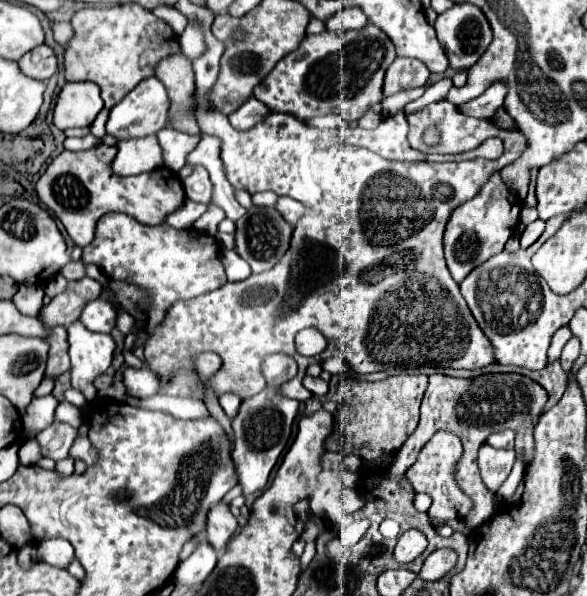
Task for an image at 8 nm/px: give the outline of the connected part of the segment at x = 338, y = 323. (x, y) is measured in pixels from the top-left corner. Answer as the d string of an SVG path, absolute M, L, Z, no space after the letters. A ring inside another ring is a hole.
M439 101L439 103L431 103L431 105L427 105L425 109L421 109L421 111L417 111L417 113L411 113L411 115L408 115L407 117L408 123L409 123L409 132L408 132L408 141L411 147L414 149L420 150L420 151L425 151L426 149L430 149L428 145L426 145L423 141L423 133L425 133L425 129L429 129L429 127L435 127L437 131L439 131L439 143L437 145L431 145L431 151L440 152L440 154L459 154L459 153L465 153L465 151L471 151L471 149L475 149L475 147L479 147L485 139L489 139L489 137L499 137L501 141L503 141L503 145L505 145L505 151L503 151L503 155L499 157L499 159L495 159L495 161L487 161L487 159L473 159L473 161L463 161L463 163L399 163L399 161L387 161L387 159L383 159L383 157L379 157L377 153L373 153L373 151L369 151L369 149L363 149L363 147L355 147L352 145L352 140L353 139L353 131L355 129L361 129L359 127L356 128L346 128L346 130L343 131L338 131L335 132L335 127L333 129L325 129L325 131L321 131L319 129L315 129L315 135L301 135L301 139L299 139L299 171L295 169L295 194L299 194L299 191L306 191L308 194L307 195L307 203L311 201L311 191L313 188L313 191L315 191L315 183L319 185L319 189L321 189L321 199L317 201L317 203L313 203L313 205L305 205L303 202L301 202L304 207L305 211L303 212L303 216L301 219L297 222L295 225L295 231L293 231L293 239L291 239L291 247L289 247L289 251L283 255L283 259L273 267L273 269L269 269L269 271L265 271L265 273L259 273L259 275L251 275L251 277L247 277L245 281L237 281L237 283L225 283L223 287L219 287L219 289L215 289L215 291L209 291L209 293L203 293L203 295L199 295L199 297L195 297L195 299L187 299L187 301L179 301L179 303L175 303L171 309L169 309L169 313L167 313L167 317L165 317L165 321L157 327L157 331L149 337L149 341L145 343L145 361L147 361L147 365L149 365L149 369L155 373L155 375L159 375L159 379L161 379L161 383L165 383L165 381L169 381L169 379L173 379L173 375L177 373L177 371L181 371L181 369L185 369L185 371L191 371L193 375L195 375L195 381L197 381L197 391L195 391L195 399L205 399L205 391L207 389L211 389L217 397L219 395L225 395L225 393L235 393L235 395L239 395L239 399L249 399L251 395L257 395L259 391L263 391L265 389L265 379L263 379L263 375L261 375L261 361L263 361L263 357L265 355L269 355L269 353L287 353L287 355L291 355L295 361L297 361L297 365L299 365L299 371L297 371L297 375L291 379L291 381L287 381L287 383L283 383L281 385L281 395L283 397L289 397L289 399L297 399L297 401L307 401L309 397L313 397L313 393L311 391L307 391L305 387L303 387L303 383L301 383L301 379L305 377L305 367L309 365L309 363L313 363L313 357L309 359L309 357L303 357L303 355L299 355L299 353L295 353L295 333L297 331L301 331L301 329L305 329L305 327L315 327L317 331L321 331L323 333L323 337L327 339L327 347L325 347L325 351L321 353L321 355L317 355L315 357L315 361L323 361L323 359L327 359L327 357L333 357L333 355L345 355L345 359L347 359L347 363L351 365L351 369L355 371L355 373L375 373L375 371L385 371L385 369L403 369L403 367L451 367L451 369L481 369L481 367L487 367L487 365L491 365L491 363L495 363L495 357L493 357L493 347L491 347L491 341L485 337L485 333L481 331L481 327L477 325L477 321L475 321L475 317L471 315L471 311L469 311L469 307L467 307L467 303L465 303L465 299L463 299L463 295L459 293L459 285L453 281L453 277L451 277L451 273L449 273L449 269L447 269L447 265L445 265L445 257L443 257L443 231L445 231L445 225L447 225L447 221L449 221L449 217L451 217L451 213L453 213L453 209L455 207L459 207L459 203L465 203L465 201L469 201L469 199L473 199L479 191L481 191L481 187L483 187L483 183L487 183L487 179L493 175L493 173L497 173L497 171L501 171L505 165L509 165L509 163L513 163L515 159L519 159L521 157L521 153L525 151L525 147L527 147L527 137L519 131L519 129L501 129L501 127L495 127L495 123L491 121L491 119L475 119L475 117L469 117L469 115L463 115L463 113L459 113L459 109L457 109L457 105L453 105L453 103L449 103L449 101ZM322 139L339 139L339 142L333 145L325 145ZM305 171L311 171L311 175L313 175L313 179L315 179L315 183L311 185L309 181L307 181L307 175L305 175ZM205 351L213 351L213 353L217 353L221 359L223 359L223 365L219 367L219 371L215 373L215 375L211 375L211 377L201 377L199 373L197 373L197 369L195 369L195 357L199 355L199 353L205 353Z

